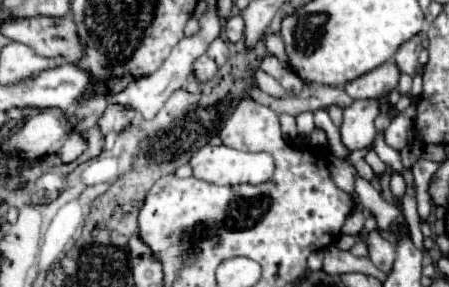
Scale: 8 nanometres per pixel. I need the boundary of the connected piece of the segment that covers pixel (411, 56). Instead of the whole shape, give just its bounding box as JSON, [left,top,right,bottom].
[394,34,422,76]

